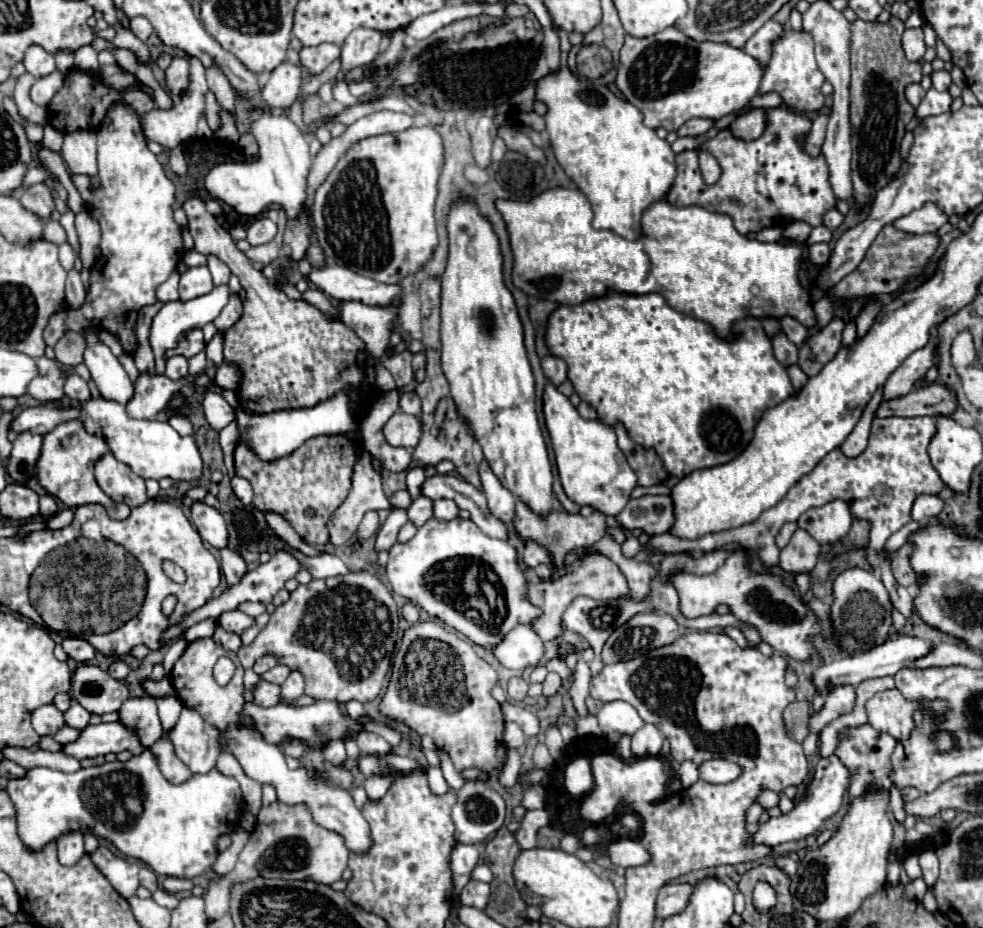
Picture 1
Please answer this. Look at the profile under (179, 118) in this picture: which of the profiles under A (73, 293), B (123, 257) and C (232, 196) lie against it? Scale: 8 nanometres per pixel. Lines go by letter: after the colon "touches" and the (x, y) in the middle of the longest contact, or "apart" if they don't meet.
A: apart
B: touches (142, 128)
C: apart

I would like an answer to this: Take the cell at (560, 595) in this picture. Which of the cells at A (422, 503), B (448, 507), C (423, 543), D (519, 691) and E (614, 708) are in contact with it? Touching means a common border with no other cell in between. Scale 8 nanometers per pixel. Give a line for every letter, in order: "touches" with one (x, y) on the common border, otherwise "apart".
A: apart
B: apart
C: touches (533, 603)
D: apart
E: apart

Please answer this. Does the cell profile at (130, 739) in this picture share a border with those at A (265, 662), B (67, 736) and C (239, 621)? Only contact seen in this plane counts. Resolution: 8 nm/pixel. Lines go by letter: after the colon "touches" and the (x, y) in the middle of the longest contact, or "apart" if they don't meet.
A: apart
B: touches (75, 740)
C: apart

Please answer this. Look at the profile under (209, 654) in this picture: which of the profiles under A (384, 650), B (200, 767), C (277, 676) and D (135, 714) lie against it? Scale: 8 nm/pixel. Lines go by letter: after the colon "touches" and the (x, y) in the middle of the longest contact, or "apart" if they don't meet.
A: touches (239, 661)
B: touches (203, 717)
C: apart
D: apart

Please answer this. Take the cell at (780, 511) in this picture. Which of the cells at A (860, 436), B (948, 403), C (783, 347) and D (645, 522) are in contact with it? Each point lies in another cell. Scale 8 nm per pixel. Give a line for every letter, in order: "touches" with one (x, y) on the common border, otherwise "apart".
A: touches (864, 449)
B: touches (904, 416)
C: apart
D: touches (659, 533)

